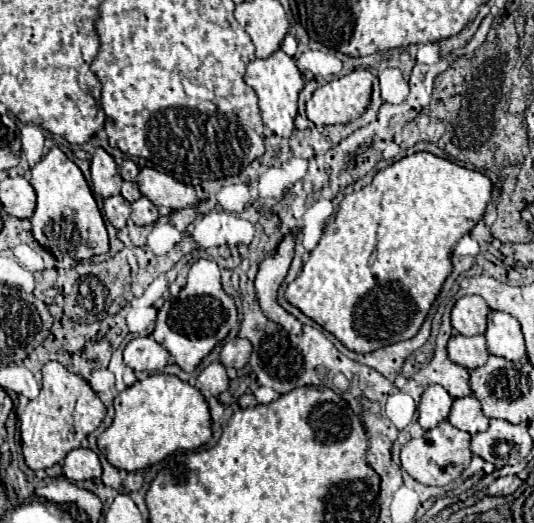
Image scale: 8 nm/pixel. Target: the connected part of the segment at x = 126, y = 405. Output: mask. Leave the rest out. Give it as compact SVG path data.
M150 374L114 398L116 416L98 436L98 448L118 470L134 472L164 460L176 450L194 450L206 444L210 432L210 412L204 396L170 374Z

